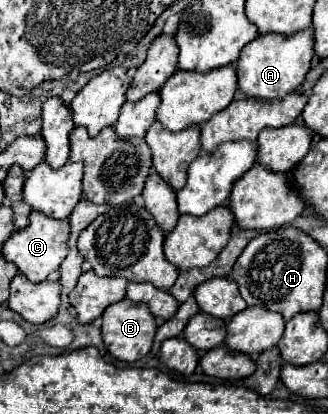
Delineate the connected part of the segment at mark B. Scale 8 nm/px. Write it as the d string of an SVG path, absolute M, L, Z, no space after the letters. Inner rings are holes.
M122 299L110 305L102 315L102 339L106 349L120 361L134 363L148 355L152 347L152 339L156 333L156 319L144 303L134 303L130 299Z

